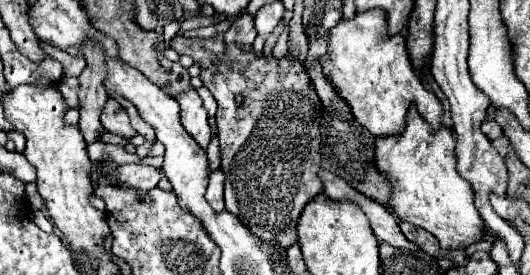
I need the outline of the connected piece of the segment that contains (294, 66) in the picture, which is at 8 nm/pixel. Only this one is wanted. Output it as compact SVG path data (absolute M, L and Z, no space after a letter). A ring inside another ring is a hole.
M222 34L218 36L212 36L208 38L208 44L196 44L196 40L192 38L184 38L184 36L174 36L170 46L178 52L178 54L188 54L194 58L194 62L200 64L202 72L200 72L200 78L204 82L204 86L212 92L212 96L216 98L218 102L218 112L216 112L216 126L218 126L218 138L220 138L220 158L222 158L222 172L226 176L224 180L224 202L226 202L226 210L234 216L240 218L240 222L260 240L260 242L274 242L278 244L282 250L290 248L292 244L298 242L298 234L296 234L296 224L298 224L298 218L304 210L304 206L314 200L320 192L322 192L322 184L320 184L320 178L318 178L318 170L320 170L320 130L318 130L318 120L320 120L320 100L316 96L316 92L312 90L310 86L310 78L304 70L304 66L298 62L298 60L292 60L290 56L284 56L282 60L274 60L270 56L256 56L254 50L250 46L236 46L236 44L224 44L222 42ZM208 52L216 52L216 56L220 56L220 60L224 60L224 68L212 68L212 64L208 64ZM236 94L242 94L244 96L244 102L238 106L234 96Z

